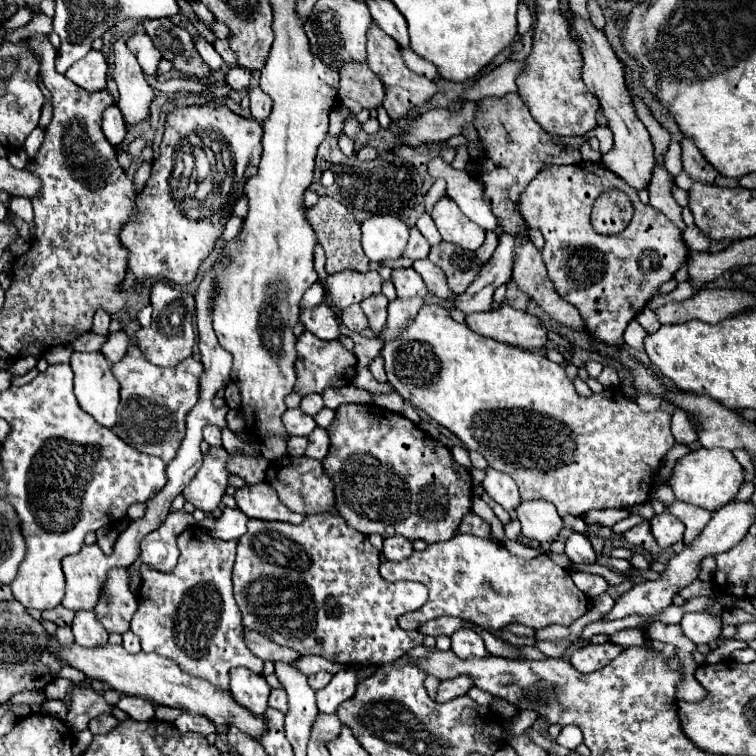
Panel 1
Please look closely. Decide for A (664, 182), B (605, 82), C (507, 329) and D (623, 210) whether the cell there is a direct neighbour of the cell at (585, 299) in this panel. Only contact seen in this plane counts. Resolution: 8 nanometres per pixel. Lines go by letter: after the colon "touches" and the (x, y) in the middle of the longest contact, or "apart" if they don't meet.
A: touches (666, 217)
B: touches (619, 176)
C: apart
D: touches (627, 224)

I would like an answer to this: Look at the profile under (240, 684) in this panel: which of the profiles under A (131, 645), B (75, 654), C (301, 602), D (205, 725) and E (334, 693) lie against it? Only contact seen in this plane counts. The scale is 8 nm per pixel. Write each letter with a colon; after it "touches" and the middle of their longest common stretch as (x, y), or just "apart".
A: apart
B: touches (243, 705)
C: apart
D: apart
E: apart

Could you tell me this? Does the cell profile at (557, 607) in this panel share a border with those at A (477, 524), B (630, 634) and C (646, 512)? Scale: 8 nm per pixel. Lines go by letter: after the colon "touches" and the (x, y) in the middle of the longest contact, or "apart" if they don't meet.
A: touches (474, 535)
B: apart
C: apart

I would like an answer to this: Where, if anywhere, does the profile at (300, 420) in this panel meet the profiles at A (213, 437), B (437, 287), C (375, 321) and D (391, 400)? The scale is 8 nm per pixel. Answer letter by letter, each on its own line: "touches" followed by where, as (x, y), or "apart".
A: apart
B: apart
C: apart
D: apart

